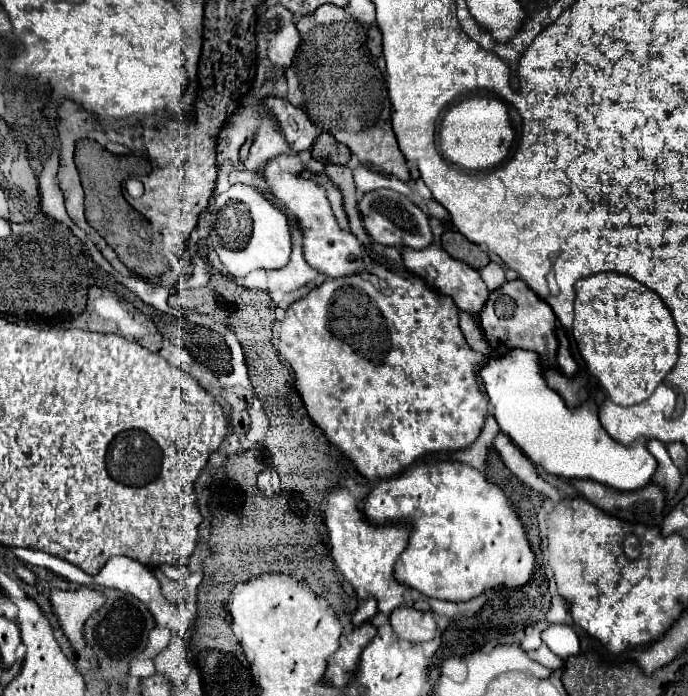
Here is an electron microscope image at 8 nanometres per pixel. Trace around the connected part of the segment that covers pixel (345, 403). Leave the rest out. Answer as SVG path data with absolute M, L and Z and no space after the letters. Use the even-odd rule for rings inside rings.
M377 265L373 269L373 273L355 273L355 275L341 277L341 279L327 279L319 287L311 289L305 297L301 297L293 305L289 305L289 309L285 311L285 317L283 317L281 329L279 329L277 349L279 349L279 355L287 361L287 365L291 367L291 371L295 375L297 393L303 399L309 417L321 427L325 437L335 447L339 447L353 461L357 471L361 475L365 475L368 480L393 478L393 475L401 473L405 467L409 467L413 461L417 461L425 453L463 449L463 447L469 447L479 437L485 415L487 415L487 403L489 403L487 395L483 393L481 383L479 383L479 369L487 361L487 357L473 351L467 345L467 341L459 329L457 313L459 311L457 311L453 299L443 297L437 291L433 291L431 287L427 287L421 277L415 277L415 275L401 277L401 275L385 269L383 265Z

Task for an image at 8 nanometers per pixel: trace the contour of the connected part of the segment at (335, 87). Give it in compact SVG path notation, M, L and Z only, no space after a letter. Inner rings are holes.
M323 5L311 15L301 17L297 29L301 33L301 43L297 47L293 65L285 71L289 101L309 115L319 133L331 133L339 143L347 145L363 165L369 165L385 175L393 175L401 181L409 181L409 167L403 153L399 151L397 135L391 125L391 101L387 95L387 83L381 73L377 77L375 61L365 43L365 27L353 15L349 15L347 9Z

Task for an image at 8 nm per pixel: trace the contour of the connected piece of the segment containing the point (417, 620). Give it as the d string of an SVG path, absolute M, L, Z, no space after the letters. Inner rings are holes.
M399 607L391 613L389 623L399 639L405 639L409 643L421 643L433 639L437 625L435 625L435 615L415 611L411 607Z

